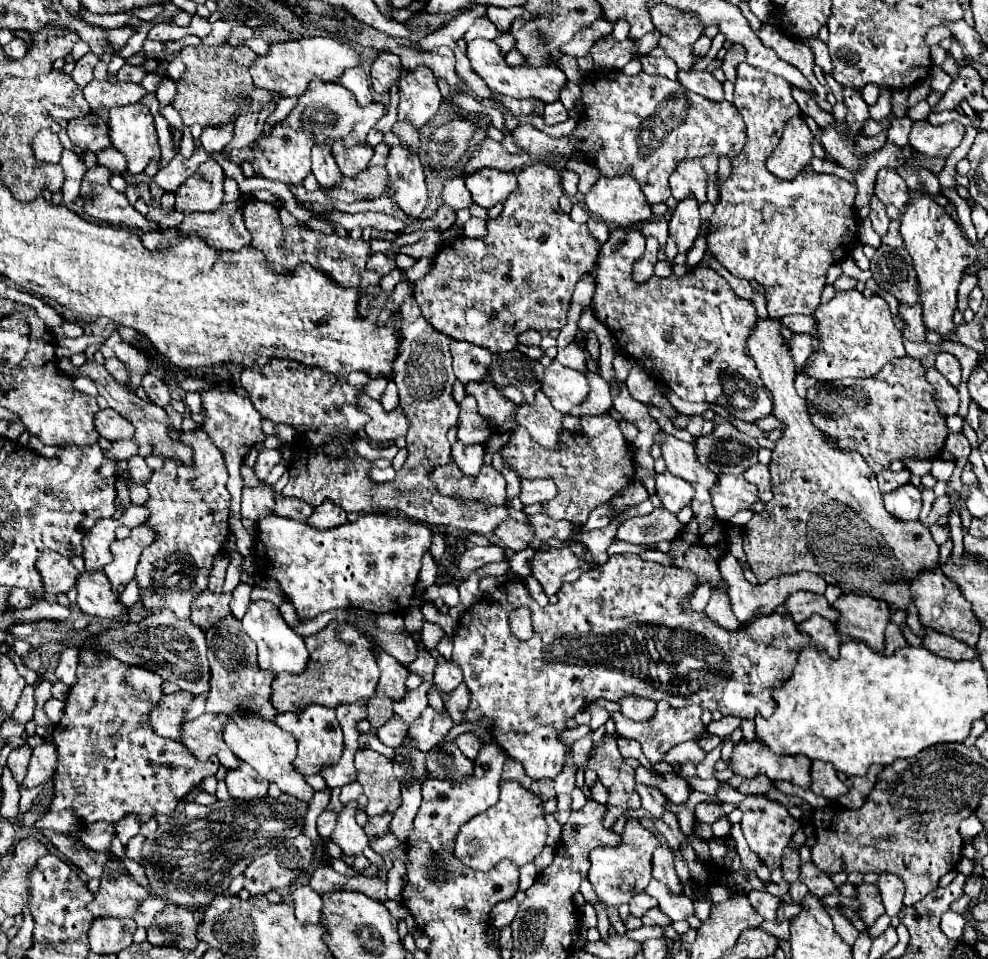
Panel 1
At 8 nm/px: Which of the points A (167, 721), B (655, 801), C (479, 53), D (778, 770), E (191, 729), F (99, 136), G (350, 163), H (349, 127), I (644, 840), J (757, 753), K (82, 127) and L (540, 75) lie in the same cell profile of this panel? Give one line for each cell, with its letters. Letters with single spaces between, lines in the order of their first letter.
A
B
C L
D J
E
F K
G
H
I

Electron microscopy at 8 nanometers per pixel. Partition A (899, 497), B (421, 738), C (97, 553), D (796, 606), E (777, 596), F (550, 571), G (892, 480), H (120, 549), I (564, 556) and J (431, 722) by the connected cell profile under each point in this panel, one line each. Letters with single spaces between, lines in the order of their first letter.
A
B J
C
D
E
F I
G
H

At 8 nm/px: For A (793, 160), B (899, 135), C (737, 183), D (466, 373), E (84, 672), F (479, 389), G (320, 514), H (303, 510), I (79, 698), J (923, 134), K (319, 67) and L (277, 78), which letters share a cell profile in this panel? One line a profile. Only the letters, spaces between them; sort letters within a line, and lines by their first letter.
A
B
C
D
E I
F
G
H
J
K L

